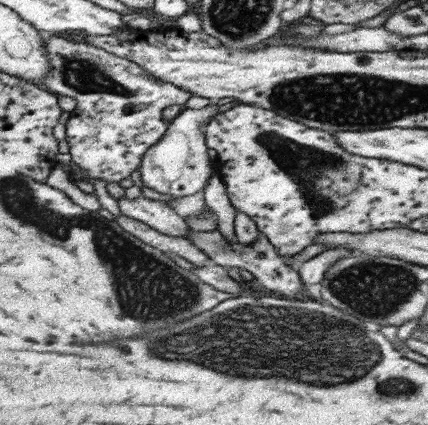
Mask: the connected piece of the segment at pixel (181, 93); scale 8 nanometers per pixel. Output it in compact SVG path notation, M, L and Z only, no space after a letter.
M45 31L41 33L46 37L47 58L53 67L44 87L79 101L66 124L65 137L72 161L81 167L81 172L75 177L99 178L107 180L107 183L131 177L135 169L140 169L150 147L159 143L170 127L163 118L163 109L169 105L181 107L193 94L177 84L153 76L134 61L114 55L105 48L86 41L69 41Z

